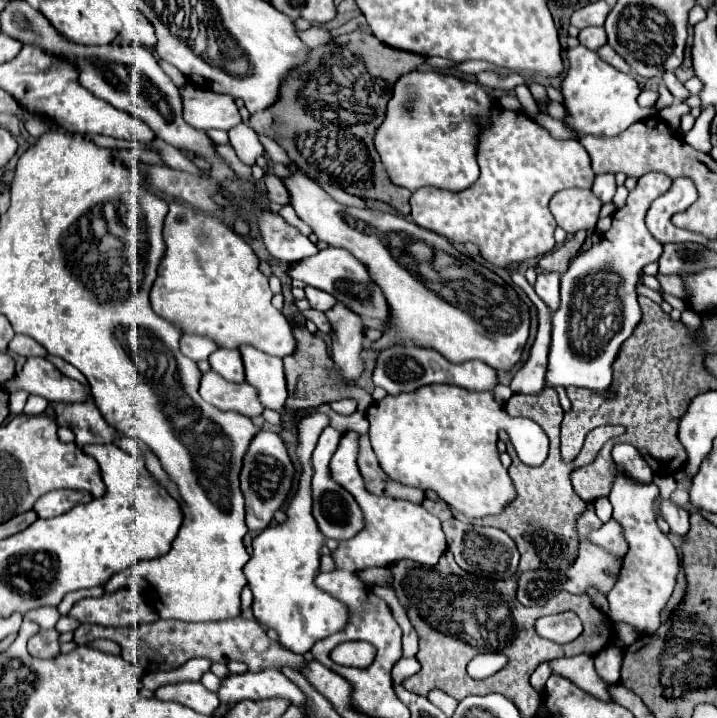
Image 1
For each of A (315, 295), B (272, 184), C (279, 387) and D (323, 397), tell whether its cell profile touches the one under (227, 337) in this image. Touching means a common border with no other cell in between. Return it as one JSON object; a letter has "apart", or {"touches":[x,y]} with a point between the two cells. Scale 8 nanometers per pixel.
{"A":"apart","B":"apart","C":{"touches":[261,350]},"D":{"touches":[294,337]}}

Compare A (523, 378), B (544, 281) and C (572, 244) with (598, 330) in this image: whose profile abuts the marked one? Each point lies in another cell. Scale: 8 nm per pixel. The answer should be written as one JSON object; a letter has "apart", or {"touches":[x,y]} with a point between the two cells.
{"A":{"touches":[547,365]},"B":{"touches":[559,294]},"C":{"touches":[569,263]}}

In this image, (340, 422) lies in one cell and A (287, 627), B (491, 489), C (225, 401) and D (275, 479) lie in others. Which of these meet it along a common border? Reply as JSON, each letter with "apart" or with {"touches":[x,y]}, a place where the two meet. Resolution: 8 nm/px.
{"A":{"touches":[326,414]},"B":{"touches":[368,421]},"C":"apart","D":"apart"}

